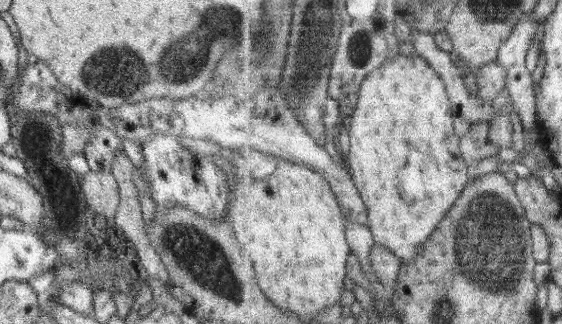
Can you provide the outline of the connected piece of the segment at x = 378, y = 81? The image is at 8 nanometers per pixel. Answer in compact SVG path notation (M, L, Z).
M400 54L397 58L390 58L362 83L360 108L352 116L354 146L348 154L347 164L368 203L370 226L377 242L386 245L406 261L420 254L424 243L442 226L444 218L449 216L474 180L472 164L464 156L463 138L456 129L458 117L454 106L447 81L421 55Z

